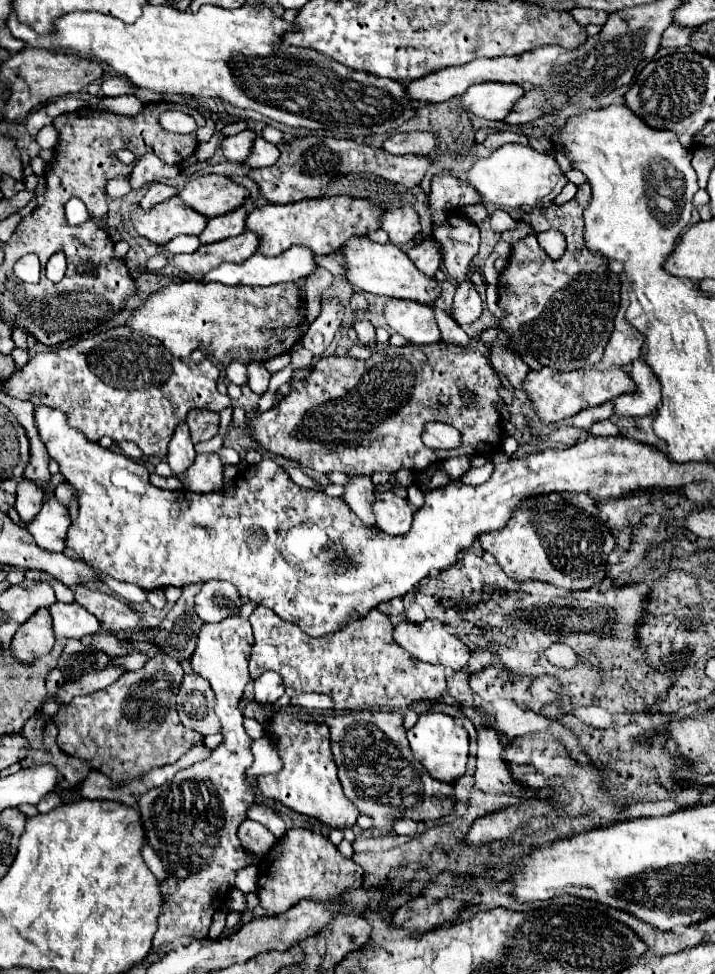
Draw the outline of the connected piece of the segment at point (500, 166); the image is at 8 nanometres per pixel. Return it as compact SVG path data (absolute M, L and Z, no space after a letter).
M504 145L490 157L478 159L468 171L470 185L496 207L544 207L556 199L568 183L556 159L548 153L538 153L530 145Z

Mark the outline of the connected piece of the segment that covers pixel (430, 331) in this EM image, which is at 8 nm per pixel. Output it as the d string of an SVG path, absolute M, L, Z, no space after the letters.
M390 299L384 305L384 319L402 337L414 345L430 345L440 341L440 331L432 307L416 301Z

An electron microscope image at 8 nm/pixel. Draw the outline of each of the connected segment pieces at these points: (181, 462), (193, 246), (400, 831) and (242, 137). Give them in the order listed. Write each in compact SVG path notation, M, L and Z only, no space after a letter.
M180 423L174 431L174 437L168 445L168 455L166 461L170 465L170 469L174 471L174 475L184 473L192 461L194 461L194 443L190 441L190 431L186 423Z
M180 235L166 245L170 253L196 253L198 247L200 247L198 237L188 237L188 235Z
M398 819L394 821L392 831L396 835L416 835L416 823L412 819Z
M246 129L242 133L236 133L236 135L228 135L224 137L222 141L222 153L228 161L234 161L234 163L242 163L244 159L248 159L248 153L252 151L252 141L256 139L258 135L252 131L252 129Z

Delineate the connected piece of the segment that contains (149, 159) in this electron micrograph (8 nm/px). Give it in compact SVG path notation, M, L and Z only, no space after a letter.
M144 155L132 175L130 175L130 187L140 189L152 181L162 181L162 179L172 179L178 175L178 167L176 165L166 165L164 161L158 161L156 155Z

